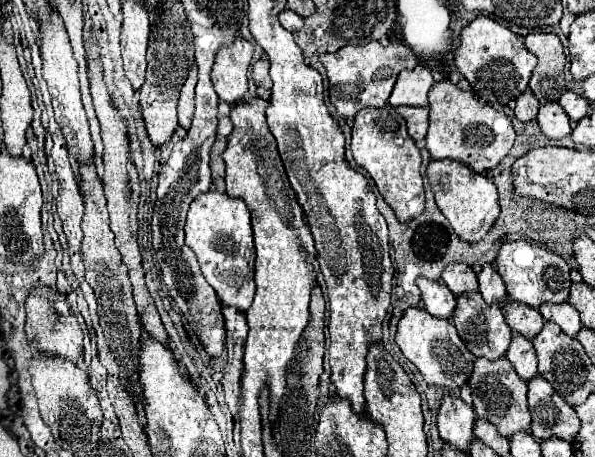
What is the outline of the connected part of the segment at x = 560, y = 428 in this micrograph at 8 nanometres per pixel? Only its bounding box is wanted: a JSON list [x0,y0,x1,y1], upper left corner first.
[527,375,579,439]

